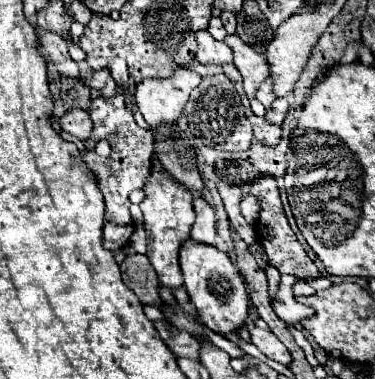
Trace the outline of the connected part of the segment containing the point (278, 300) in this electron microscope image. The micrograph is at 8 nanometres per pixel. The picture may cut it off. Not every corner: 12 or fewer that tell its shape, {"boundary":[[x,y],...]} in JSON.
{"boundary":[[281,277],[275,295],[275,313],[293,325],[311,315],[291,291],[297,277]]}

